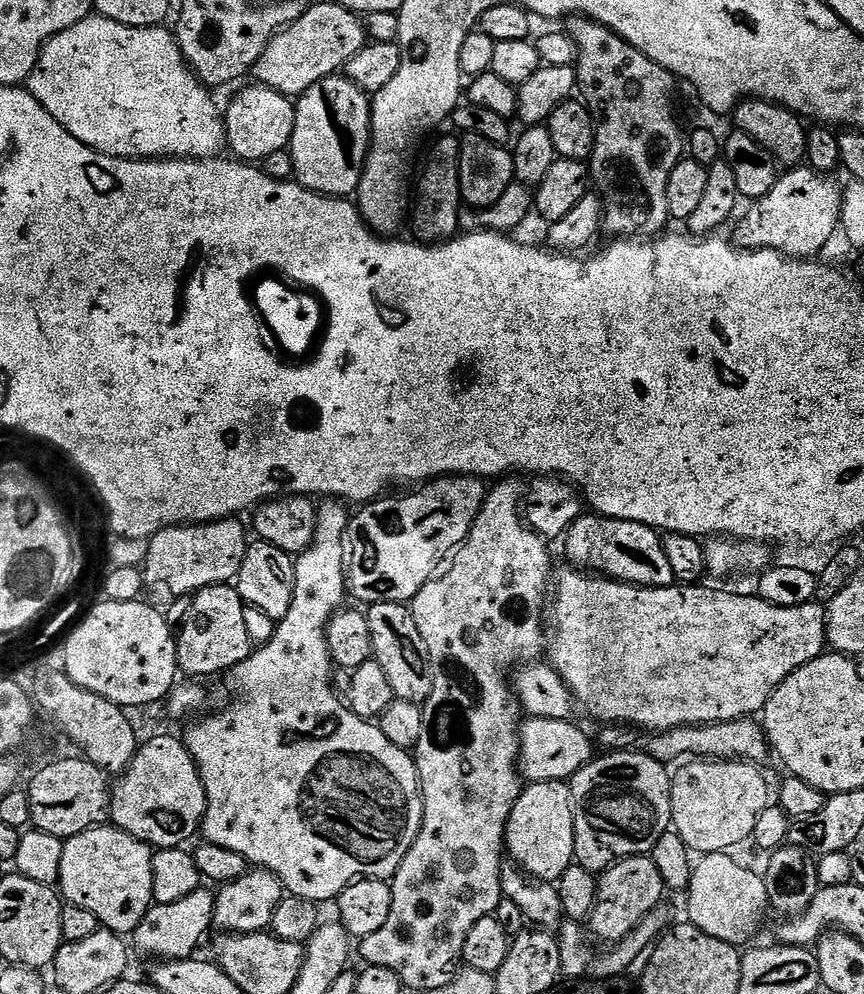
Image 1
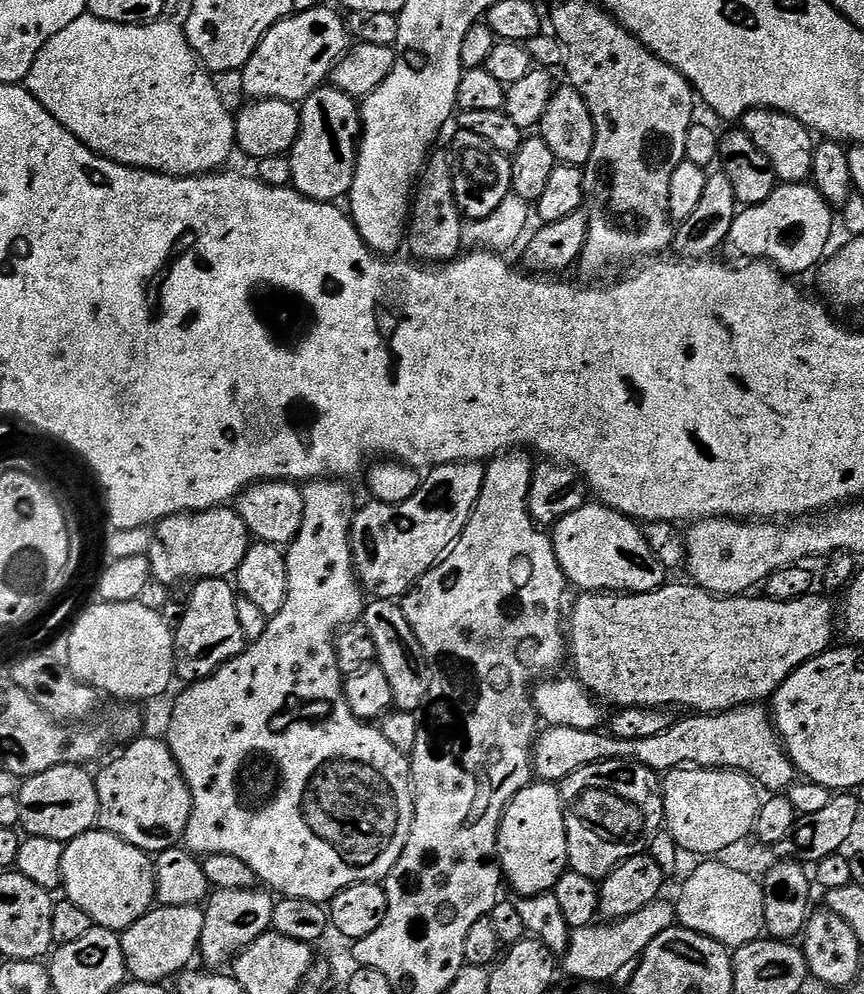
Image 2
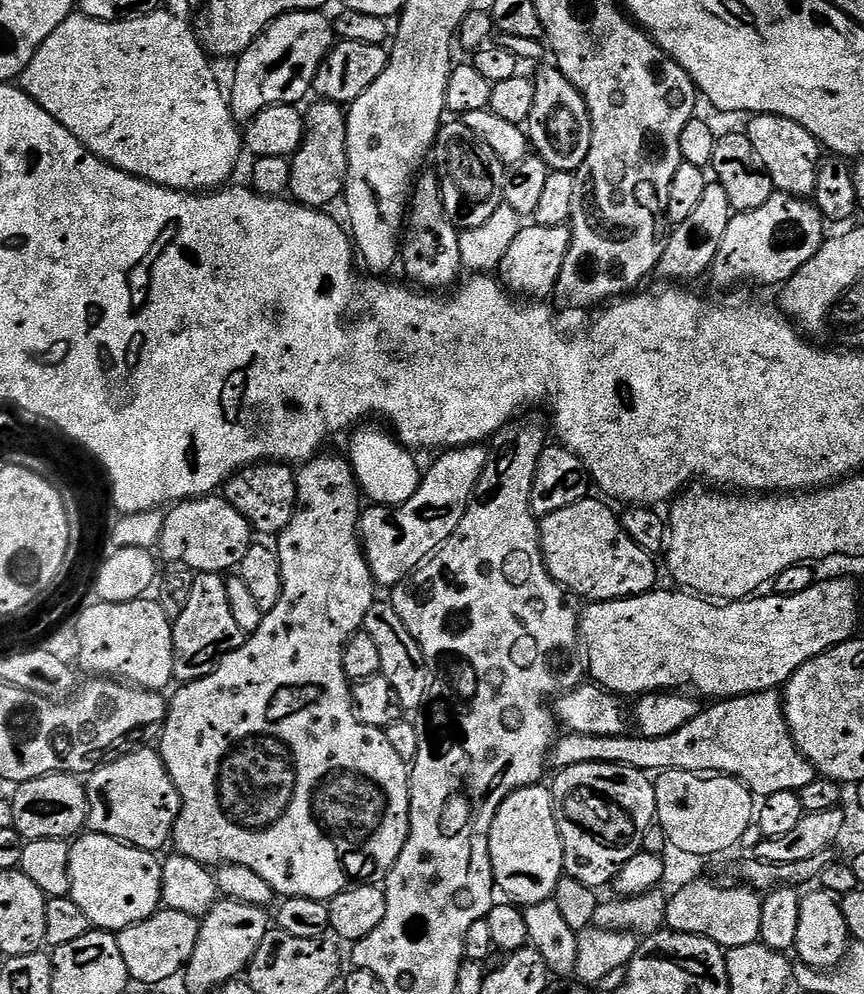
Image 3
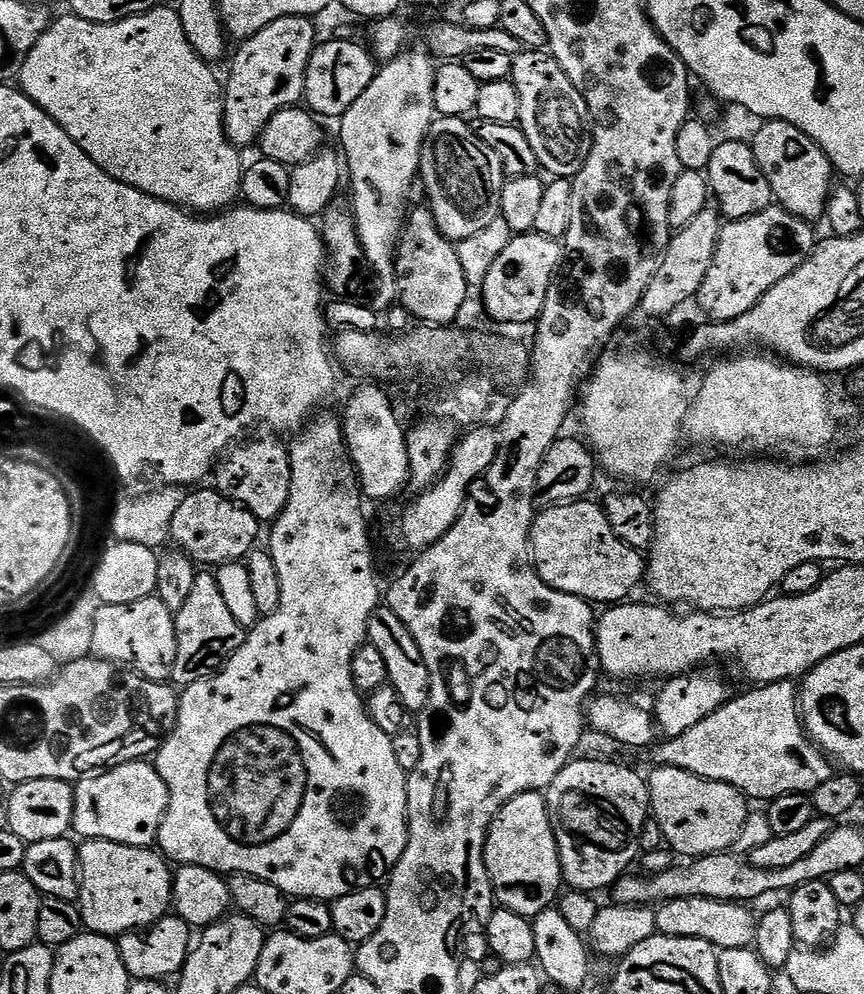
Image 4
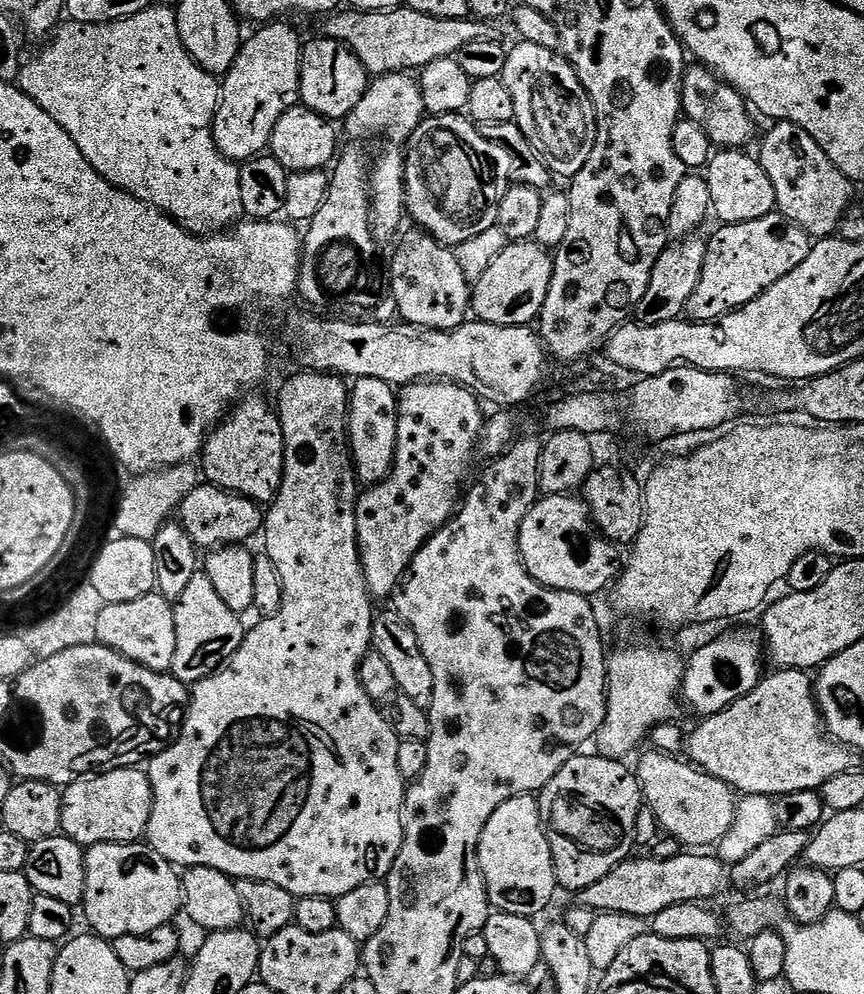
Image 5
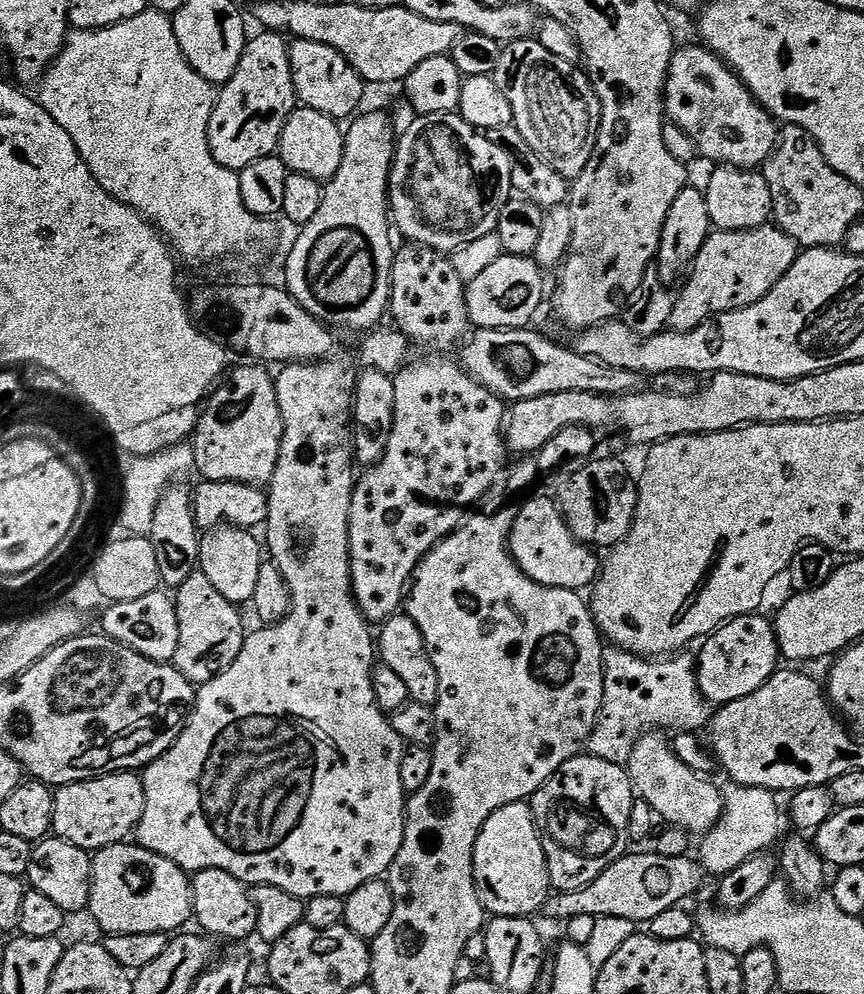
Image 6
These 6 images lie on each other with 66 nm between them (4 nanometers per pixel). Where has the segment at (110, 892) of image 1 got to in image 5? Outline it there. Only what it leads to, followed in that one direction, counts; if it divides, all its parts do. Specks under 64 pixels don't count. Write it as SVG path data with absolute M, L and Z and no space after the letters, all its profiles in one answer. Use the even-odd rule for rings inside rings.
M137 842L134 844L94 844L94 845L91 845L91 847L89 847L87 851L85 851L84 865L86 866L86 890L84 891L82 909L84 908L84 916L86 919L88 919L89 926L92 927L89 929L91 929L91 931L95 933L95 935L102 936L104 937L105 940L111 942L113 940L117 940L118 938L122 938L126 934L150 934L150 930L158 930L158 926L166 926L167 924L172 924L173 921L175 921L174 919L175 916L177 915L179 917L181 915L182 905L184 903L184 889L182 887L181 873L178 871L177 865L170 863L166 858L162 858L162 854L158 854L157 852L155 852L153 848L151 848L151 846L149 846L149 844L147 844L146 842Z

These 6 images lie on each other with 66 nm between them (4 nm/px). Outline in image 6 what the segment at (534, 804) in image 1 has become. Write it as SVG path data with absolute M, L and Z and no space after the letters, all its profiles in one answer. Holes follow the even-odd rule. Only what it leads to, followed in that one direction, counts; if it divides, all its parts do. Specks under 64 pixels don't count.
M521 802L502 806L502 810L494 810L494 814L490 814L490 818L486 818L486 822L478 834L478 842L474 842L474 882L480 900L484 903L485 913L491 914L493 917L532 918L535 917L535 912L539 913L543 909L553 887L531 803Z

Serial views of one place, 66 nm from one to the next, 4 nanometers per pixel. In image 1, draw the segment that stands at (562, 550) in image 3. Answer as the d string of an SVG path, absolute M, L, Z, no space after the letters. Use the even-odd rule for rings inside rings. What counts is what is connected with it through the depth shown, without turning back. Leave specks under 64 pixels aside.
M581 514L568 527L563 537L564 552L577 569L599 574L621 584L635 584L637 588L671 588L677 583L674 570L666 559L661 533L638 522L615 520L595 514Z

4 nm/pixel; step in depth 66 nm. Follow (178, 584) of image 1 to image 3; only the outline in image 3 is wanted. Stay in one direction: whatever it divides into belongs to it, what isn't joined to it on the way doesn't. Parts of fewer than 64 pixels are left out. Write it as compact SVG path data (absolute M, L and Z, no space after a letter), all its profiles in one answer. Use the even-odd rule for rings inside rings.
M223 495L199 496L197 500L182 500L167 509L160 535L158 552L169 560L169 565L180 565L197 572L219 572L239 569L246 550L254 543L250 522L230 506Z

